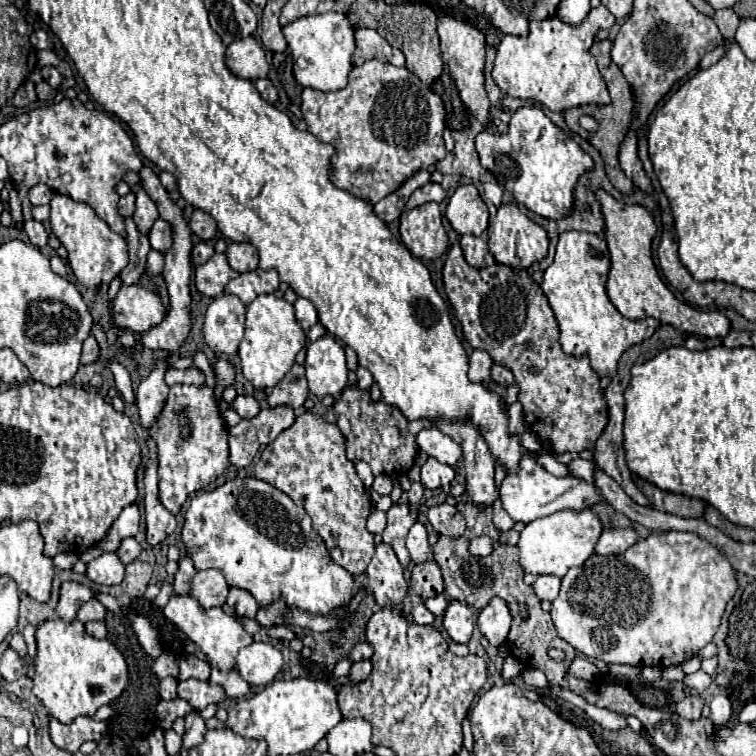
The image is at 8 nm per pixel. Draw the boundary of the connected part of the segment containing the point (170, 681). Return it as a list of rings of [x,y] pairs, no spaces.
[[[173,676],[161,678],[161,680],[159,680],[159,692],[161,692],[161,698],[163,698],[163,700],[175,698],[175,696],[177,696],[177,678],[173,678]]]

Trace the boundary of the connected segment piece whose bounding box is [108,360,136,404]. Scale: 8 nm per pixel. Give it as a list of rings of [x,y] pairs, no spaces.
[[[109,360],[108,367],[114,375],[116,389],[121,393],[123,400],[135,404],[136,398],[132,381],[128,371],[120,363]]]

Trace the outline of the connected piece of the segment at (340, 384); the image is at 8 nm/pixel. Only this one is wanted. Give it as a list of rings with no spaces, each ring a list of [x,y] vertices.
[[[329,334],[317,338],[307,346],[305,370],[309,390],[319,398],[327,394],[337,398],[347,386],[347,366],[343,346]]]

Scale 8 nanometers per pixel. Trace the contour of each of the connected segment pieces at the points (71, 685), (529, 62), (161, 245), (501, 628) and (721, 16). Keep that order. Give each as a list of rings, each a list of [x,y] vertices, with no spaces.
[[[45,620],[39,624],[35,638],[37,656],[33,694],[43,702],[49,716],[57,718],[61,724],[71,724],[77,716],[93,716],[97,708],[113,702],[125,690],[129,674],[123,654],[109,640],[89,636],[79,620]]]
[[[603,4],[591,8],[589,16],[577,26],[565,24],[557,16],[533,20],[529,24],[529,36],[525,42],[521,36],[501,36],[491,76],[505,94],[521,100],[541,102],[549,110],[557,112],[581,104],[609,104],[611,98],[607,86],[589,48],[597,30],[611,28],[613,24],[615,16]]]
[[[157,218],[151,232],[149,232],[149,240],[151,240],[151,248],[159,250],[159,252],[165,252],[171,244],[171,228],[165,220]]]
[[[493,598],[479,614],[477,628],[489,640],[491,646],[501,646],[507,640],[511,626],[511,614],[507,604],[501,598]]]
[[[723,8],[723,10],[715,10],[713,20],[717,24],[717,28],[721,30],[723,38],[733,38],[737,24],[739,24],[739,16],[731,10],[731,8]]]

